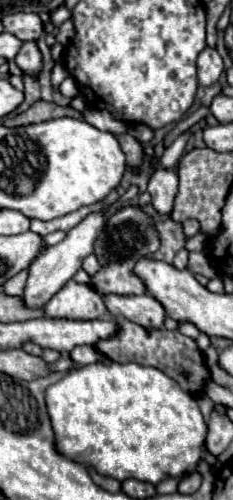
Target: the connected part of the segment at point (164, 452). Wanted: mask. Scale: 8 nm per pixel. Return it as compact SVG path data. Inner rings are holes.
M96 362L84 366L46 388L46 408L50 424L54 428L58 454L74 460L76 464L90 466L98 474L116 478L120 482L136 478L150 484L158 484L166 478L180 476L184 472L194 472L200 460L206 460L208 464L214 460L214 456L206 456L202 448L208 428L200 414L198 402L188 392L184 392L178 382L168 378L158 368L140 366L134 362Z

